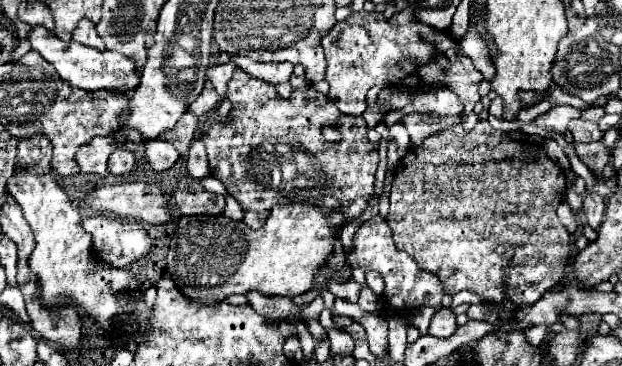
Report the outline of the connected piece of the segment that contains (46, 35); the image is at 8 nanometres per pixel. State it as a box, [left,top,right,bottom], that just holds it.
[29,26,141,94]

